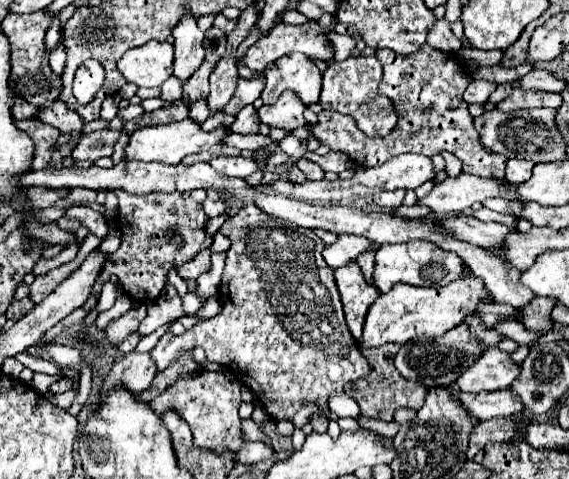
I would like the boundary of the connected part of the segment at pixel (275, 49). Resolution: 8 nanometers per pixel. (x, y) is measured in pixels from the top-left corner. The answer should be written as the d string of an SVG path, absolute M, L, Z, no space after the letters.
M310 21L306 25L276 23L268 35L258 39L248 49L248 53L240 59L240 63L250 67L252 71L262 73L268 63L274 63L282 55L294 51L304 53L310 59L328 61L334 55L334 49L330 49L326 43L328 39L316 21Z

